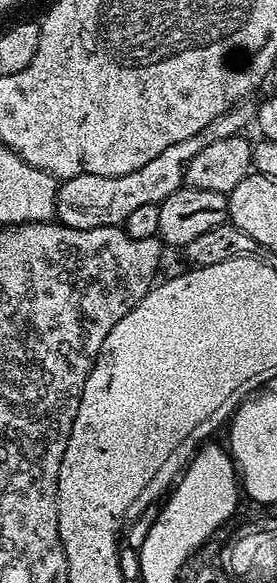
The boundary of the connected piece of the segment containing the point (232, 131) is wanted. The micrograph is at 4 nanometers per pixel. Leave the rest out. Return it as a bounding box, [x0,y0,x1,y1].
[55,105,254,231]

